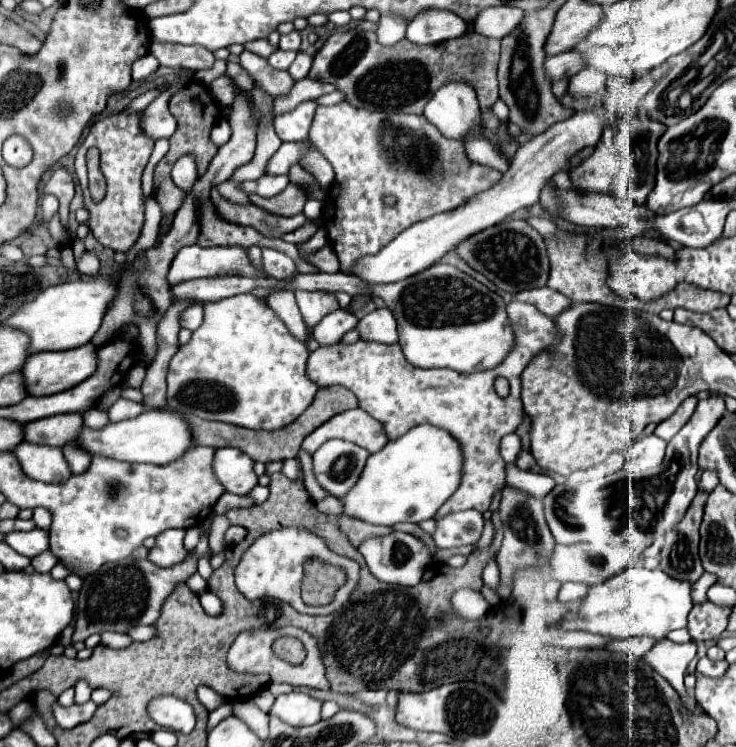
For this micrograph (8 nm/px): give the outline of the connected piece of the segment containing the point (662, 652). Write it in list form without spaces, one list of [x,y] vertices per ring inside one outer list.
[[[661,640],[647,656],[647,664],[651,664],[651,668],[655,668],[677,692],[681,692],[681,704],[683,708],[687,708],[687,712],[697,714],[697,702],[691,698],[691,694],[687,692],[683,678],[685,678],[685,670],[689,666],[689,662],[695,658],[697,654],[697,646],[695,642],[685,642],[685,644],[675,644],[671,640]]]

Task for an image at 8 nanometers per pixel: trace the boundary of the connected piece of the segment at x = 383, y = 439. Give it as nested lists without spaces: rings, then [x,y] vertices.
[[[355,408],[355,410],[347,410],[341,412],[337,416],[333,416],[331,420],[327,420],[323,426],[319,426],[315,432],[311,432],[301,448],[313,456],[313,452],[327,440],[331,438],[341,438],[341,440],[349,440],[359,444],[361,448],[367,448],[369,452],[379,452],[387,442],[387,434],[383,430],[383,424],[377,422],[375,418],[371,418],[365,410]]]

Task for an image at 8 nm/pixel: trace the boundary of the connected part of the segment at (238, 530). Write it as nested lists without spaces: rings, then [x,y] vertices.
[[[231,526],[225,534],[225,542],[227,544],[237,544],[245,538],[245,534],[247,534],[247,530],[243,530],[243,526]]]

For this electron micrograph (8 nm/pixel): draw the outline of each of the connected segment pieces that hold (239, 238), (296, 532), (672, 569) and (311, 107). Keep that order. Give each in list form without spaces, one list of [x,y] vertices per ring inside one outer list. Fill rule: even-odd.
[[[205,202],[201,208],[201,236],[197,244],[199,246],[241,246],[241,248],[267,246],[287,254],[289,258],[293,258],[295,266],[301,268],[301,256],[293,244],[281,238],[267,238],[259,234],[255,228],[237,226],[221,220],[211,202]]]
[[[281,528],[281,530],[259,536],[259,540],[255,540],[255,544],[245,552],[239,566],[235,568],[235,584],[237,584],[239,592],[243,596],[247,596],[249,600],[269,596],[269,598],[289,602],[297,612],[305,612],[305,614],[337,612],[343,606],[343,602],[349,600],[351,592],[357,586],[357,580],[359,580],[359,564],[355,560],[349,560],[345,556],[339,556],[339,554],[331,552],[327,548],[327,544],[323,544],[323,540],[319,540],[313,532],[305,532],[305,528]],[[307,558],[321,558],[323,562],[339,566],[339,568],[343,568],[347,572],[347,582],[337,590],[335,600],[331,604],[327,604],[327,606],[307,606],[301,600],[299,580],[303,576],[303,562]]]
[[[697,490],[681,522],[675,524],[665,534],[665,546],[661,548],[659,554],[661,558],[659,566],[663,568],[663,572],[675,576],[677,580],[695,582],[705,572],[697,554],[697,546],[699,546],[699,526],[701,526],[701,516],[707,496],[709,496],[707,492]]]
[[[305,100],[297,108],[285,114],[275,116],[275,132],[281,140],[305,140],[307,132],[311,128],[311,120],[315,116],[317,102],[315,100]]]

